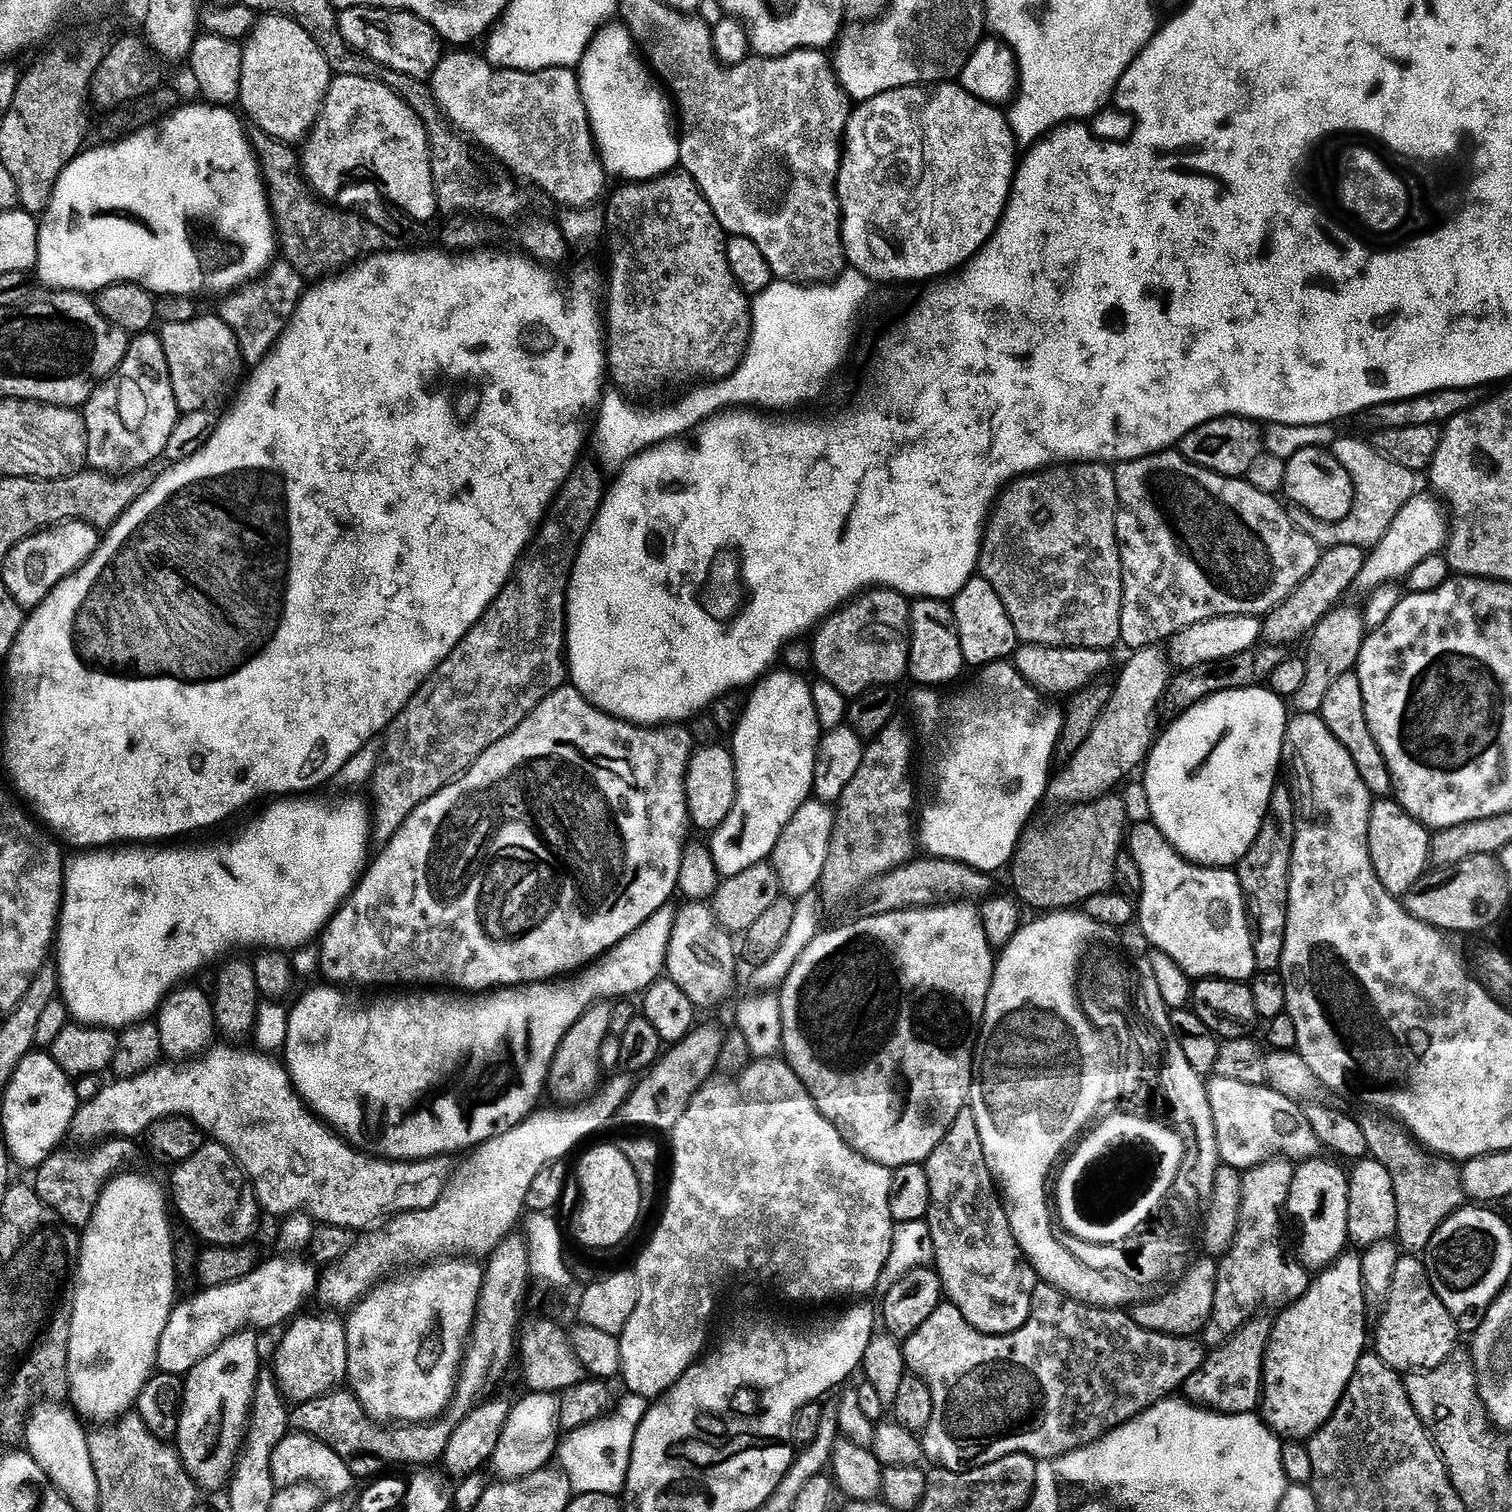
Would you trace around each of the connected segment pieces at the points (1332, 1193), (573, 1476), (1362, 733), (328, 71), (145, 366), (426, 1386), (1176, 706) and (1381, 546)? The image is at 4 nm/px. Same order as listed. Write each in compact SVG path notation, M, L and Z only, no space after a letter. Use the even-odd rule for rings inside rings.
M1325 1158L1307 1160L1301 1163L1294 1174L1294 1182L1290 1186L1286 1197L1287 1215L1292 1215L1300 1223L1300 1260L1308 1268L1315 1270L1327 1270L1336 1263L1341 1256L1345 1255L1349 1247L1348 1238L1348 1177L1349 1173L1344 1172L1334 1164L1330 1164Z
M628 1394L625 1397L611 1414L601 1416L593 1424L571 1429L568 1437L565 1435L559 1441L558 1468L573 1493L605 1492L611 1496L623 1493L636 1431L650 1407L649 1401L640 1396Z
M1355 671L1342 674L1342 678L1338 678L1334 686L1330 686L1319 716L1329 727L1330 734L1334 734L1334 738L1338 738L1342 746L1346 746L1350 758L1354 758L1354 766L1358 766L1358 774L1362 774L1362 782L1366 782L1373 797L1387 797L1393 791L1392 775L1382 758L1382 750L1378 750L1378 742L1374 742L1374 734L1370 734L1370 726L1366 726L1366 706L1362 702L1362 686Z
M266 14L257 21L243 45L243 50L239 107L242 106L252 120L250 122L263 130L266 135L293 146L303 143L321 114L325 96L334 79L333 70L326 62L325 55L318 49L318 44L296 20L288 16Z
M149 330L141 335L131 337L126 350L126 358L122 358L122 362L116 367L116 371L97 387L95 394L88 399L87 404L83 405L82 415L84 417L84 438L86 441L86 464L91 471L107 474L112 478L120 478L125 474L143 473L145 471L143 468L150 467L156 459L159 461L163 457L166 442L170 442L170 433L174 431L176 421L180 419L182 413L174 398L174 390L170 382L170 366L166 366L166 350L162 350L162 342L155 331Z
M456 1260L433 1263L409 1275L409 1280L393 1279L388 1282L393 1284L374 1288L349 1311L353 1312L344 1330L348 1351L346 1384L369 1420L380 1426L427 1425L447 1413L456 1394L456 1381L460 1379L460 1366L484 1285L484 1268L476 1264Z
M1257 646L1242 654L1234 654L1234 658L1226 658L1213 664L1199 664L1193 668L1177 671L1175 673L1177 676L1173 675L1169 679L1168 689L1164 691L1162 712L1165 712L1168 718L1175 718L1186 714L1186 710L1198 706L1214 694L1261 687L1274 670L1274 666L1278 666L1284 661L1285 655L1285 649L1280 646Z
M1418 494L1410 498L1406 506L1402 506L1390 530L1386 530L1380 543L1367 553L1362 566L1362 574L1358 574L1355 582L1357 589L1373 590L1389 582L1403 581L1410 574L1410 570L1418 566L1418 562L1445 551L1450 535L1450 520L1446 515L1445 505L1435 495L1432 496Z

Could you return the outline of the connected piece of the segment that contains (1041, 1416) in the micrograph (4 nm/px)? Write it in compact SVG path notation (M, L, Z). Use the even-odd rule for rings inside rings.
M1045 1283L1037 1287L1028 1321L1018 1330L1005 1336L988 1336L984 1332L979 1332L966 1322L966 1318L962 1318L962 1314L953 1304L941 1303L940 1308L934 1310L934 1314L930 1314L930 1318L926 1318L926 1322L918 1326L915 1334L902 1344L907 1371L924 1381L930 1390L930 1398L934 1400L934 1418L930 1418L930 1426L922 1433L925 1457L929 1461L941 1464L939 1467L946 1472L972 1472L975 1468L985 1468L1009 1458L1031 1458L1043 1462L1057 1460L1060 1456L1077 1452L1080 1448L1098 1443L1104 1436L1130 1422L1134 1417L1141 1416L1147 1408L1153 1408L1158 1402L1179 1393L1188 1379L1204 1367L1206 1348L1203 1348L1200 1342L1196 1338L1163 1336L1150 1330L1142 1330L1142 1326L1135 1324L1127 1311L1094 1308L1089 1304L1070 1299L1066 1294Z

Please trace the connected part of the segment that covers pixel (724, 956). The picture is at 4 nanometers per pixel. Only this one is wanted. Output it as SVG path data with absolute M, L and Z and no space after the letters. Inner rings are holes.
M688 902L683 905L677 911L676 921L674 922L674 930L670 934L670 946L668 947L668 962L666 965L666 976L667 979L672 980L674 982L674 986L678 986L682 989L682 994L686 994L686 998L690 998L690 1002L694 1007L698 1010L704 1010L704 1008L712 1008L715 1004L720 1004L724 999L727 998L728 995L732 992L732 987L736 984L736 962L738 964L738 948L734 943L732 945L733 937L729 935L729 933L725 932L723 928L720 927L720 924L716 921L716 916L713 915L711 907L707 903L704 902Z

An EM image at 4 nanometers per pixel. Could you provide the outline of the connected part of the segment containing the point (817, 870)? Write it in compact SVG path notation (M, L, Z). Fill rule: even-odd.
M816 800L801 806L794 814L794 818L790 818L770 857L772 869L778 876L780 891L785 897L797 898L817 891L824 876L828 850L832 844L832 831L835 828L835 811L829 805Z

